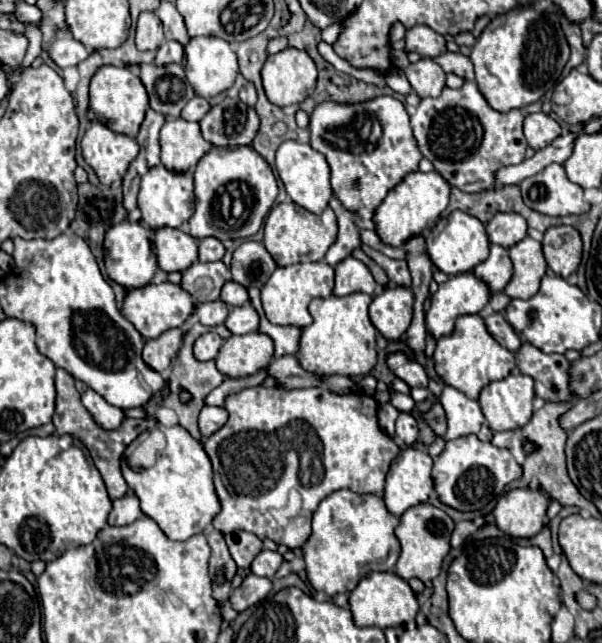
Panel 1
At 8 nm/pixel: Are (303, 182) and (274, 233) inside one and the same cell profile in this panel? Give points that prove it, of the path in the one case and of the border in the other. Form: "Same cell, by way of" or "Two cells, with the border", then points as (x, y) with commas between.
Two cells, with the border (290, 199), (299, 207), (303, 207), (303, 209), (316, 214), (323, 213), (329, 206)

